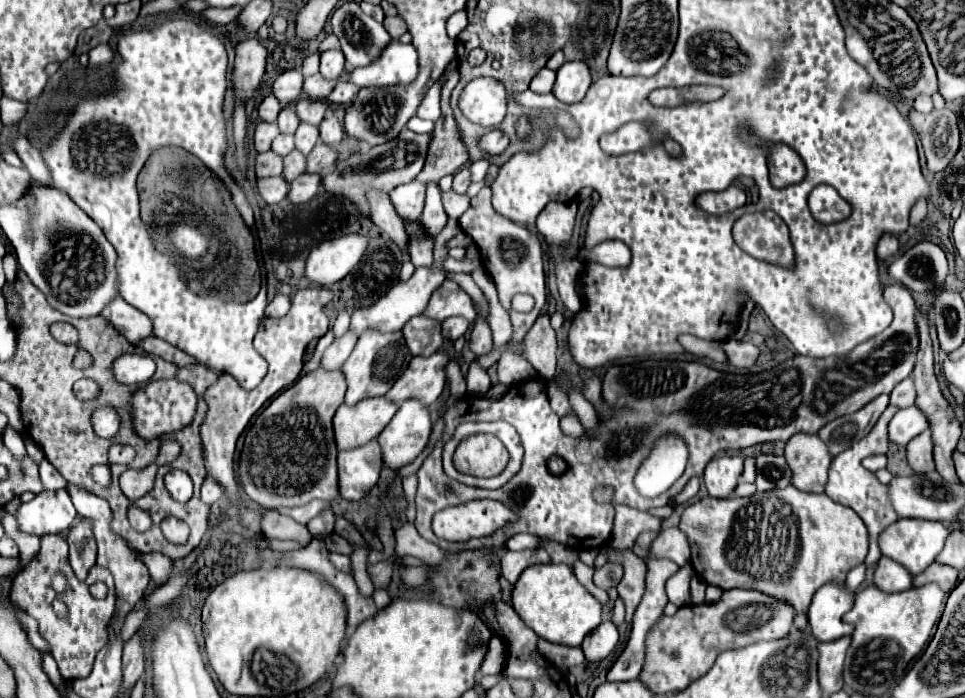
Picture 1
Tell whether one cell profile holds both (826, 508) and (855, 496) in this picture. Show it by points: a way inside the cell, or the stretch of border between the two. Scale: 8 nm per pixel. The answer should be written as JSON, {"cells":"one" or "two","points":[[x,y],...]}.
{"cells":"two","points":[[825,492],[833,501],[853,509],[867,526],[869,548],[864,563]]}

